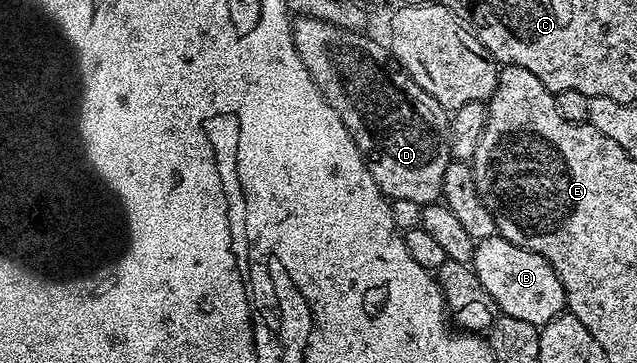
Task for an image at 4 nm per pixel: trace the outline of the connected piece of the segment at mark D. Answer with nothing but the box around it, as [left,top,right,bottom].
[291,16,449,206]

